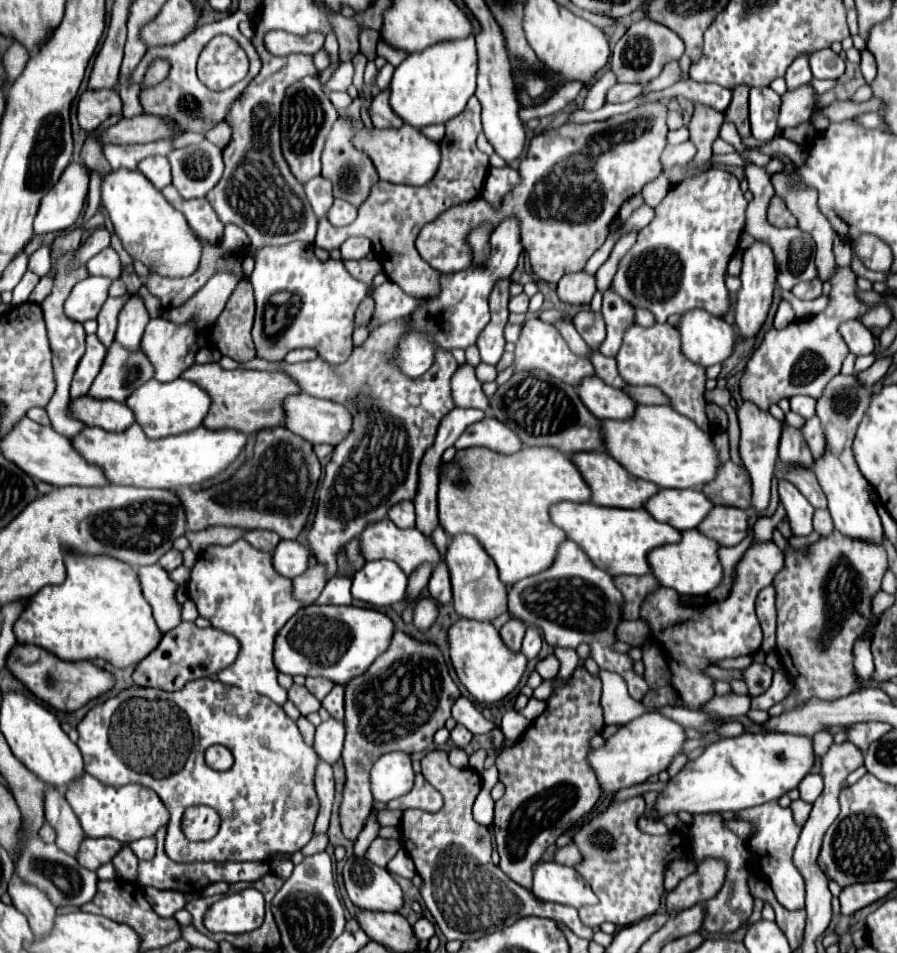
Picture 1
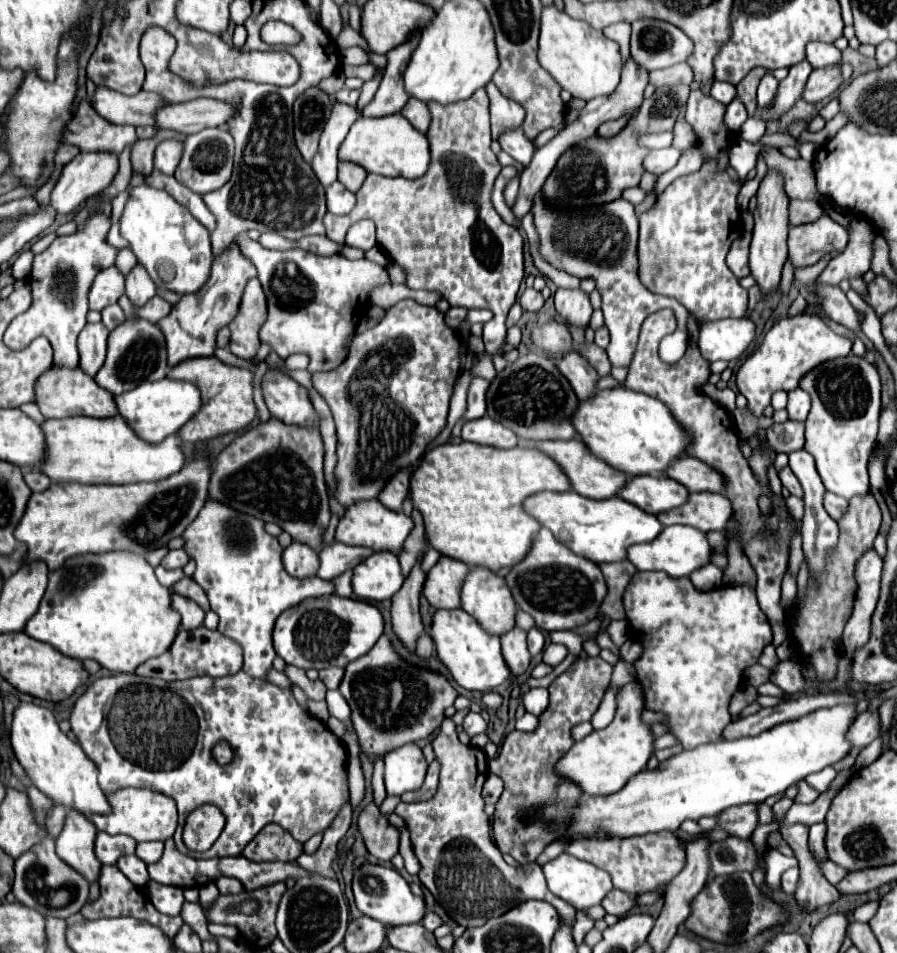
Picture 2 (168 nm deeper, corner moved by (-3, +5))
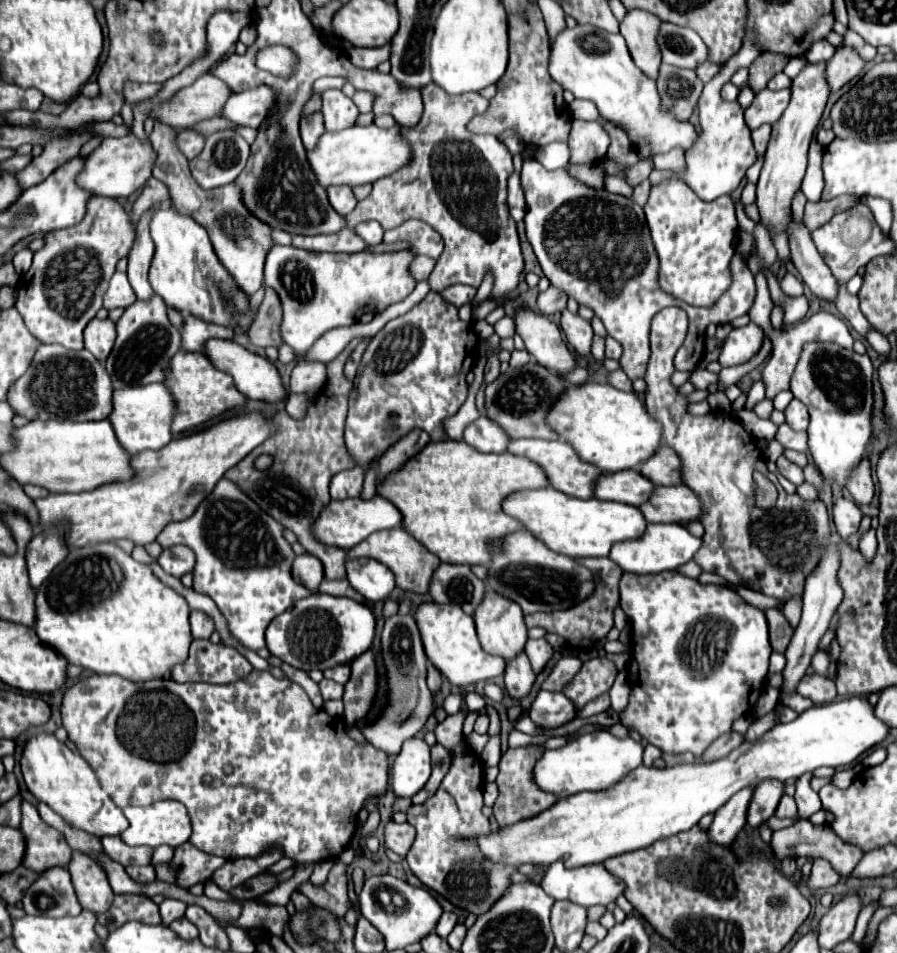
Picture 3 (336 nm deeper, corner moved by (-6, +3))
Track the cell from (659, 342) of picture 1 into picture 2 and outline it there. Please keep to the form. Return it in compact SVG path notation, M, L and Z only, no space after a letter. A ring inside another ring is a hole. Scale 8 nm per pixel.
M659 310L643 322L641 334L639 334L639 344L637 344L637 350L629 364L625 388L649 394L649 396L661 400L663 404L667 404L669 410L673 412L673 416L677 416L677 420L693 434L693 448L689 448L689 456L695 456L695 458L703 460L705 464L723 472L725 496L733 504L735 518L739 518L739 522L743 524L741 526L741 542L743 542L743 548L757 572L759 606L765 612L765 616L769 618L769 624L773 630L773 646L781 646L787 638L785 614L781 608L781 578L787 570L789 540L793 534L791 524L785 520L785 518L789 518L789 512L785 508L785 502L781 502L775 496L773 496L773 506L775 506L773 516L765 518L759 512L757 498L759 498L759 494L763 494L763 490L757 484L753 472L749 470L747 460L743 458L743 454L737 448L737 434L733 434L733 420L721 406L715 406L715 402L703 394L703 386L707 384L711 370L709 370L709 362L699 354L699 348L689 346L685 356L675 364L663 364L659 360L657 348L659 348L661 338L667 334L673 334L675 330L677 330L677 322L675 322L675 316L671 310Z

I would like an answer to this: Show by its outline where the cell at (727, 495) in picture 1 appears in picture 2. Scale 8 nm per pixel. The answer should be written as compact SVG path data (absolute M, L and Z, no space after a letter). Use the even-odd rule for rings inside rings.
M685 456L671 466L665 476L681 482L689 492L723 492L725 488L725 476L693 456Z

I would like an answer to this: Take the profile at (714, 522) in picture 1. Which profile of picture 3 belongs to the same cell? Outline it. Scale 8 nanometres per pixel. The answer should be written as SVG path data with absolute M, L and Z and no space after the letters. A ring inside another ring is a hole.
M658 486L652 502L644 502L640 512L648 522L694 522L702 514L700 500L688 486Z

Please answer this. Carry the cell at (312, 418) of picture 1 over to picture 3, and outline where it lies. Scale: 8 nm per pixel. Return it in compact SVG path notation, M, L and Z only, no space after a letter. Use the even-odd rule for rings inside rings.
M212 338L212 342L208 342L208 350L204 350L204 356L222 372L230 374L234 380L234 386L252 400L266 400L266 402L278 402L284 398L284 386L280 380L280 374L276 370L276 366L260 354L254 354L250 350L246 350L244 346L236 344L234 340L216 340Z

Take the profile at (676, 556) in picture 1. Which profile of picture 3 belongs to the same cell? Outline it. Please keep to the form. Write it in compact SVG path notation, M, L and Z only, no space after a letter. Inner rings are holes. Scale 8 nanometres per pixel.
M648 524L648 530L644 532L644 538L636 538L636 542L616 542L610 550L612 562L616 562L624 572L634 574L658 574L664 570L676 570L678 566L690 562L698 548L702 546L702 540L692 536L684 526L652 526Z

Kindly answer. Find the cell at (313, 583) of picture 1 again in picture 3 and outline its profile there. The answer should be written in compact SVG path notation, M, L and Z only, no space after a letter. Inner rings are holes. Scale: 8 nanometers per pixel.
M402 526L392 528L392 530L382 530L360 542L356 548L348 550L348 558L376 558L378 562L386 564L394 576L396 576L396 586L402 588L404 592L414 592L414 594L426 594L428 586L432 582L432 574L436 570L436 556L426 550L418 540L414 540Z

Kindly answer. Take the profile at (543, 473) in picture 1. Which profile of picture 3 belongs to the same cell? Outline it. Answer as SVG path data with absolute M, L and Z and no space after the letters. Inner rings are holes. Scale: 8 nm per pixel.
M440 440L428 442L416 458L404 462L396 474L376 484L376 494L384 496L402 512L404 530L422 546L448 564L488 564L488 538L504 538L522 524L502 512L502 500L526 488L544 488L548 478L544 470L528 458L504 454L482 454L466 442Z

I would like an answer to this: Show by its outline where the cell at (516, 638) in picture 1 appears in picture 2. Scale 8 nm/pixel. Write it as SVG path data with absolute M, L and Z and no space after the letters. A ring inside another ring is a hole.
M515 626L513 630L501 636L501 644L503 644L503 658L507 666L511 668L513 676L523 674L531 662L531 654L527 650L527 632Z

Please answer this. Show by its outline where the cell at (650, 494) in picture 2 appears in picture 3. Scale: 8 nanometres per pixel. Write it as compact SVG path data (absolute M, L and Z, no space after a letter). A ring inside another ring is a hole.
M636 470L604 472L600 474L600 482L596 482L594 498L640 506L650 498L652 488L654 484Z

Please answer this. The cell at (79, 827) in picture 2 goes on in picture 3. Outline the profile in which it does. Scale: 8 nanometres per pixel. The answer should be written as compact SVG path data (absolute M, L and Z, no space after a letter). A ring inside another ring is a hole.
M74 852L68 870L72 874L72 884L76 888L76 896L80 898L80 906L84 910L92 910L96 916L104 914L104 910L112 906L114 892L98 862L82 852Z

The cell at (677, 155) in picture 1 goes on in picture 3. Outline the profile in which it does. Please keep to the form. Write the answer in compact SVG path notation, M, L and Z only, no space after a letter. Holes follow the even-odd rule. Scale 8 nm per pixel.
M640 160L636 166L630 166L630 168L628 168L628 174L624 176L624 180L626 180L630 186L638 186L640 182L644 182L644 180L648 178L650 172L652 172L650 162Z

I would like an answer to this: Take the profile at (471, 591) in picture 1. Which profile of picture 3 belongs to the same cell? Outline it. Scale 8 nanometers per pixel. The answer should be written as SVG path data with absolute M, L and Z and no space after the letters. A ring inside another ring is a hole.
M486 592L484 602L478 606L478 610L474 614L474 620L476 620L478 640L488 654L500 656L506 662L510 662L512 658L516 658L516 654L520 654L524 650L524 644L528 640L528 628L524 624L524 614L516 602L512 602L508 598L500 598L500 594L496 594L496 592Z

